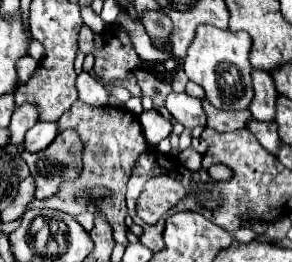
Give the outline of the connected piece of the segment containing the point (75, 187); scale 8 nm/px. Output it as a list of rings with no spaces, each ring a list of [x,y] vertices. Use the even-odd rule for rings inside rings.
[[[77,100],[57,120],[57,124],[59,124],[59,130],[75,128],[85,142],[81,178],[75,178],[73,182],[65,182],[65,186],[61,186],[61,198],[49,198],[49,202],[35,200],[33,206],[29,206],[29,208],[55,208],[55,210],[67,212],[71,216],[77,216],[81,212],[101,210],[109,218],[109,224],[113,226],[115,242],[121,246],[127,246],[129,244],[127,224],[125,224],[127,180],[129,180],[129,174],[135,166],[137,154],[141,154],[141,150],[145,150],[145,146],[147,146],[139,118],[131,112],[125,112],[125,110],[117,110],[111,106],[93,108],[93,106]]]

